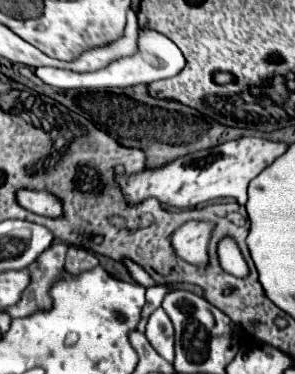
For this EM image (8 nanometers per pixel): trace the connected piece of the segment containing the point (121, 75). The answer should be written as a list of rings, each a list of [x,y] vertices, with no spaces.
[[[140,30],[138,40],[138,52],[130,58],[120,58],[106,66],[104,70],[92,72],[92,74],[78,74],[70,70],[58,70],[58,68],[36,68],[34,74],[48,86],[64,88],[64,90],[106,90],[106,88],[128,88],[136,84],[152,84],[162,78],[172,78],[184,68],[184,56],[180,48],[166,36],[154,30]]]

